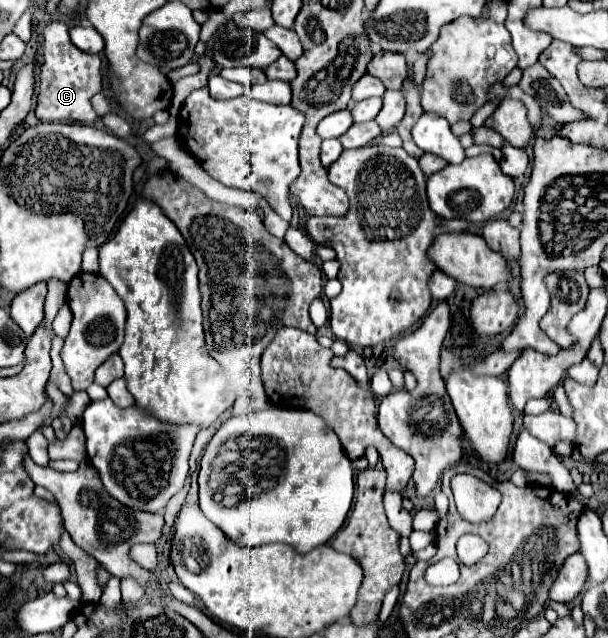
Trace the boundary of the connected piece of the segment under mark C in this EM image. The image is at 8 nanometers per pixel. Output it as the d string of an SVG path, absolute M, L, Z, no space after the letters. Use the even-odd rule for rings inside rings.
M50 21L44 27L42 41L42 67L40 67L40 91L36 117L44 123L86 123L92 125L98 115L92 107L92 97L102 93L102 59L76 49L68 37L68 27L62 21Z

